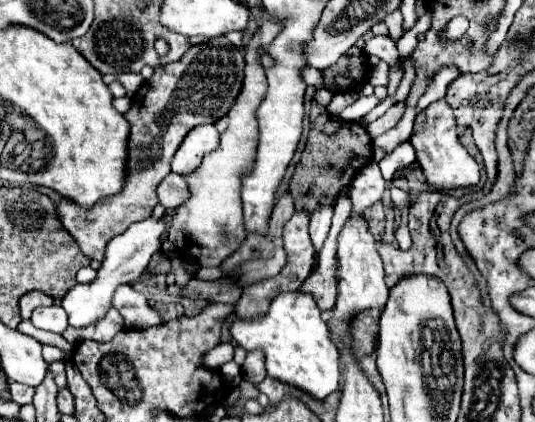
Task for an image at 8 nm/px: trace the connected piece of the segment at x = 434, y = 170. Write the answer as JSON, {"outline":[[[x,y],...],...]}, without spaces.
{"outline":[[[445,99],[431,103],[425,111],[421,111],[415,119],[411,143],[417,151],[417,161],[423,167],[425,181],[435,187],[435,191],[449,191],[449,189],[463,189],[473,187],[479,183],[479,165],[475,159],[461,147],[457,137],[457,123],[453,117],[453,109],[447,105]]]}

